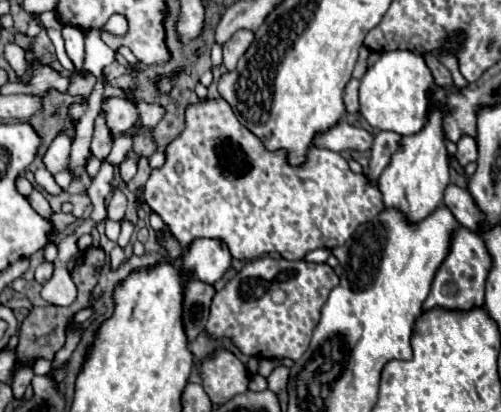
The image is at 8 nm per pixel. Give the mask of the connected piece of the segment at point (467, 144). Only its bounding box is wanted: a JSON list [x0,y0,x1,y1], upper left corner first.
[457,136,477,166]

